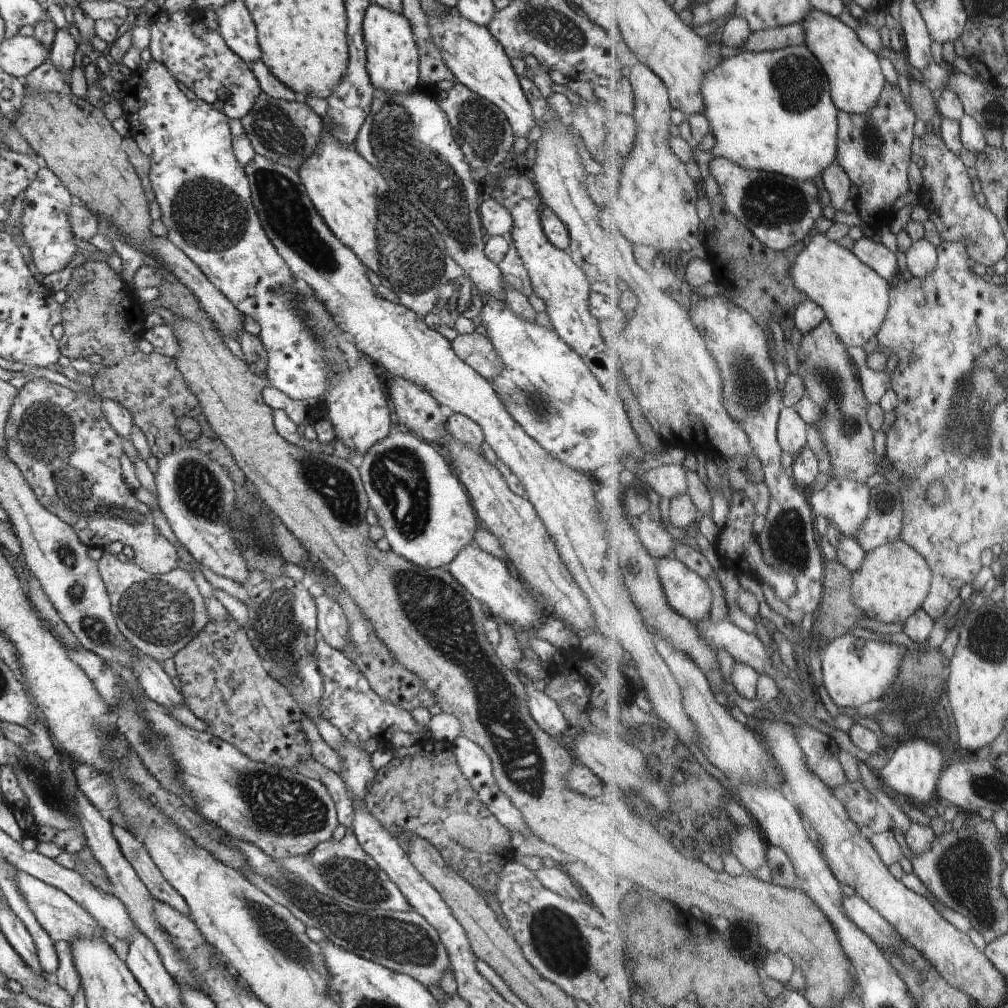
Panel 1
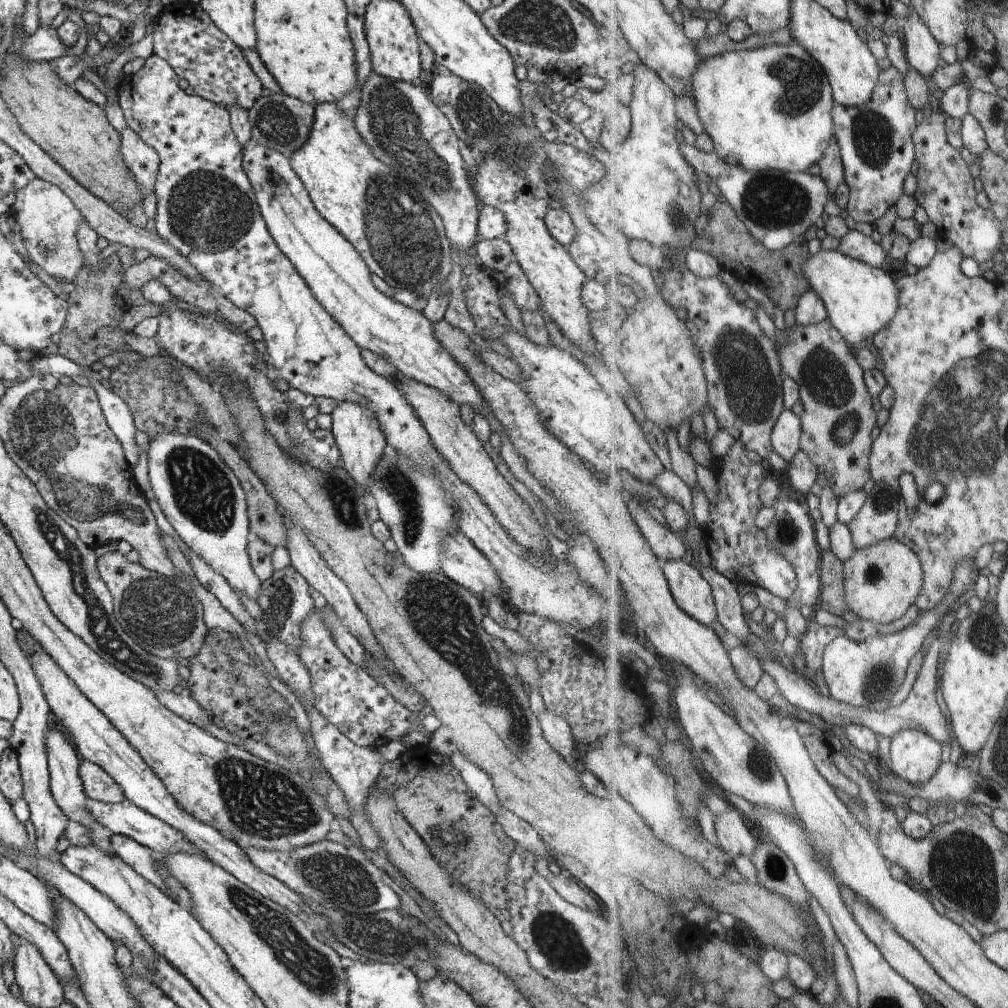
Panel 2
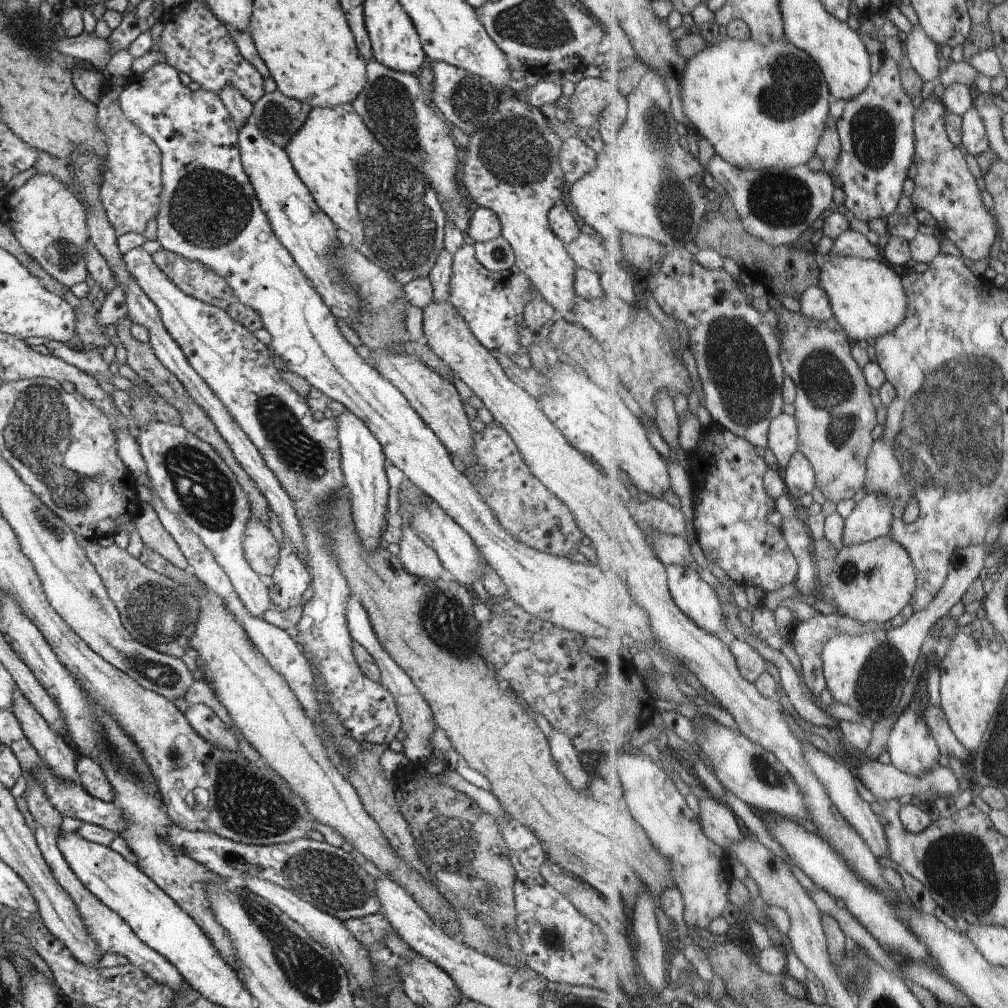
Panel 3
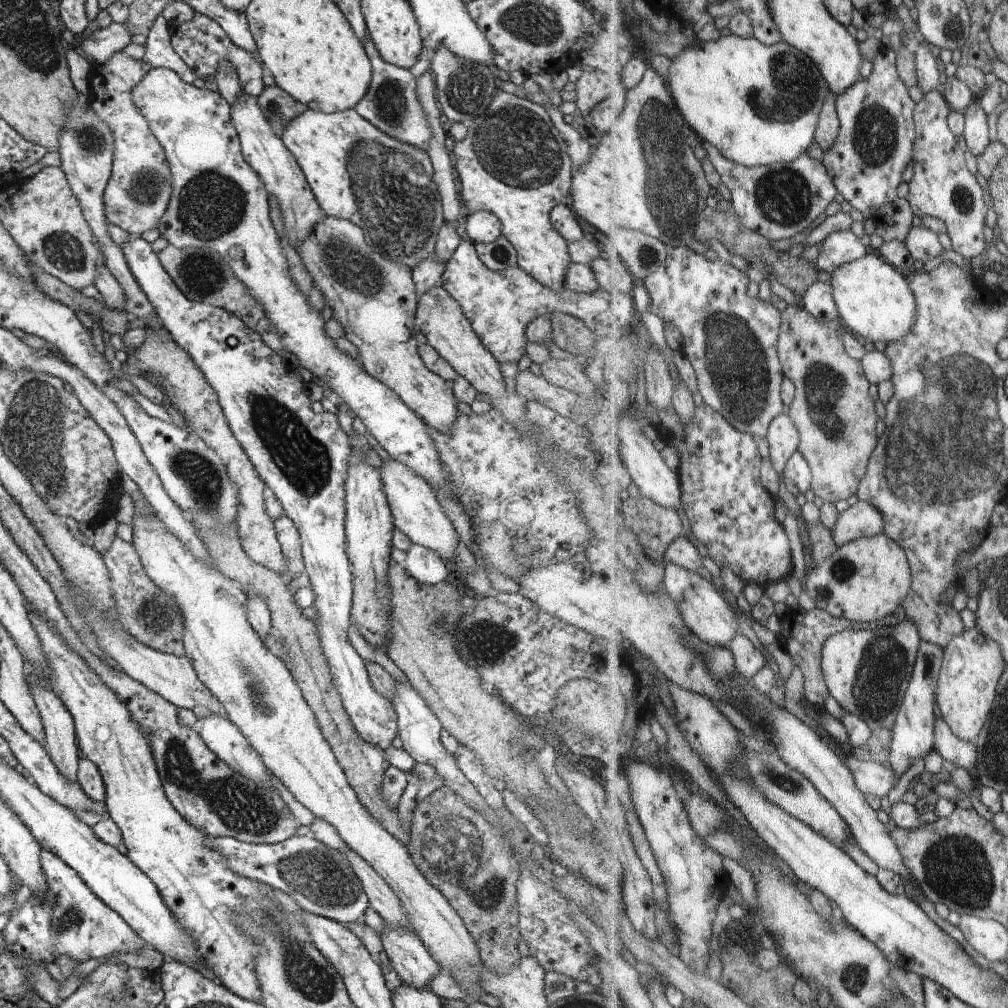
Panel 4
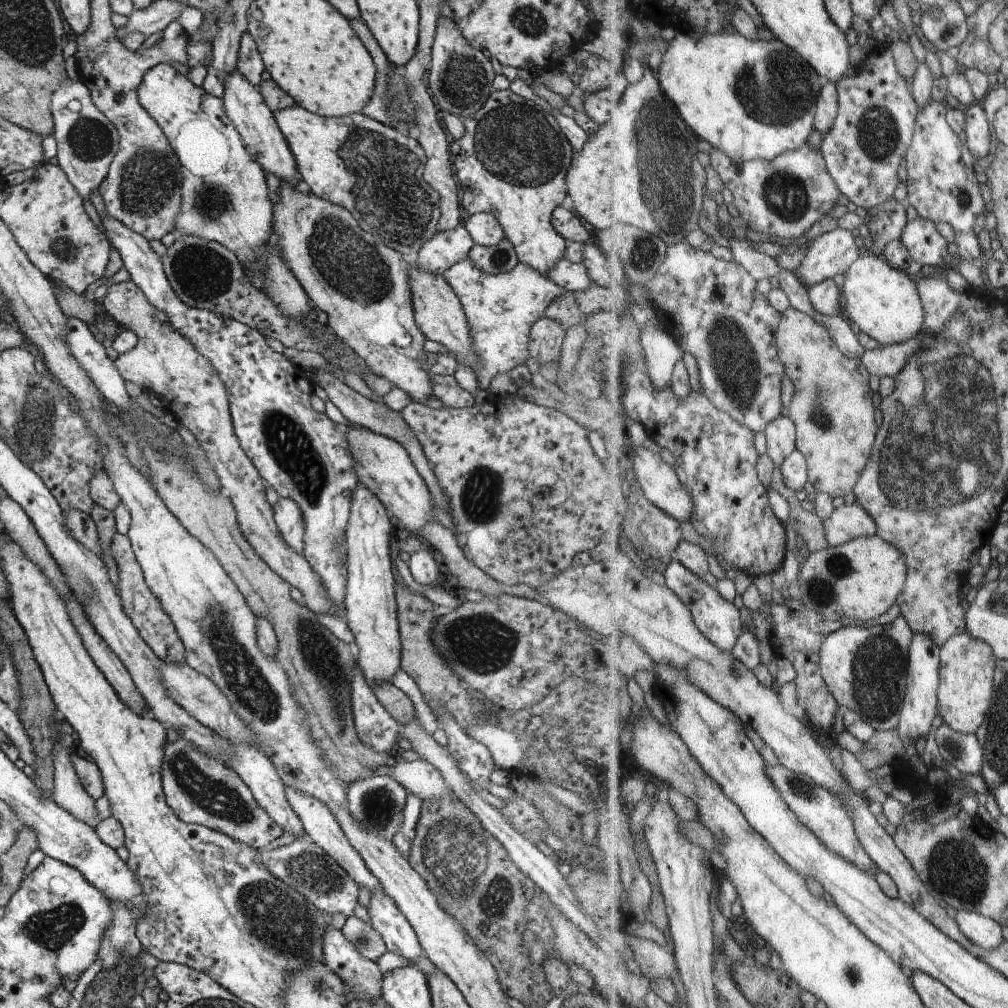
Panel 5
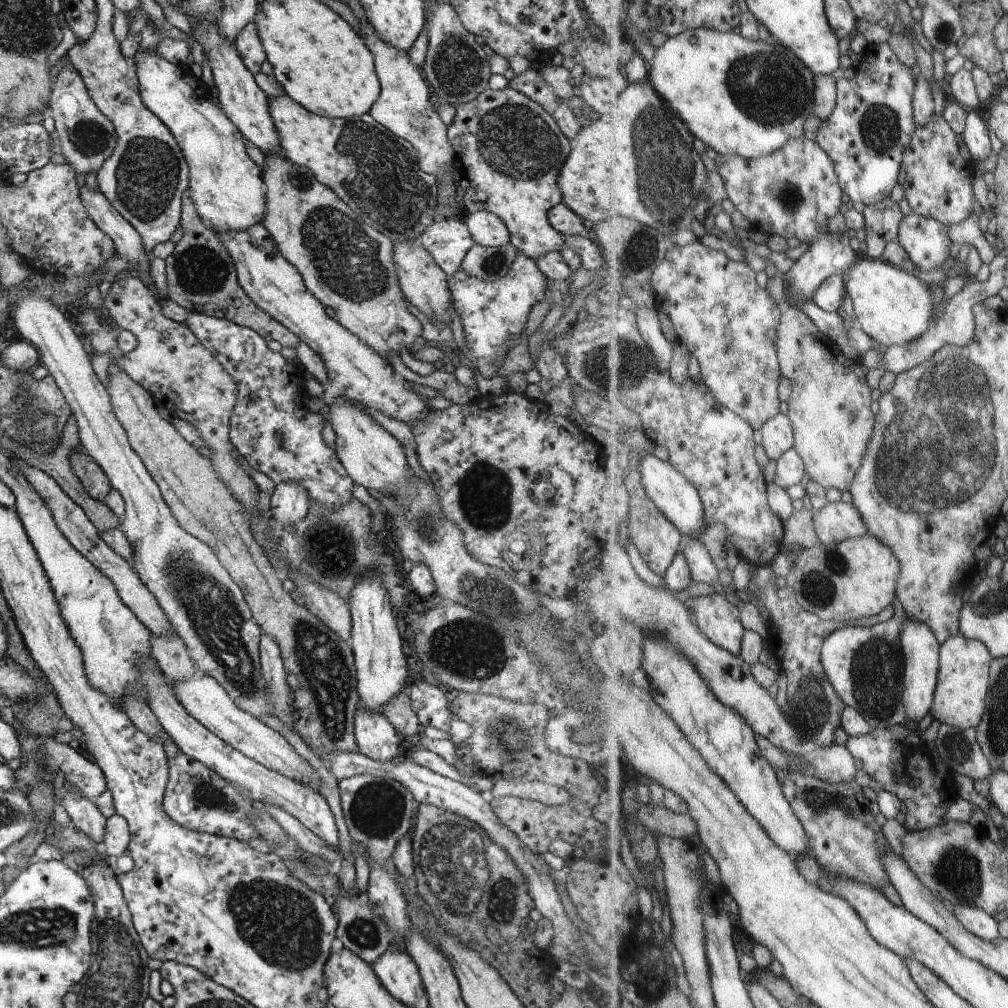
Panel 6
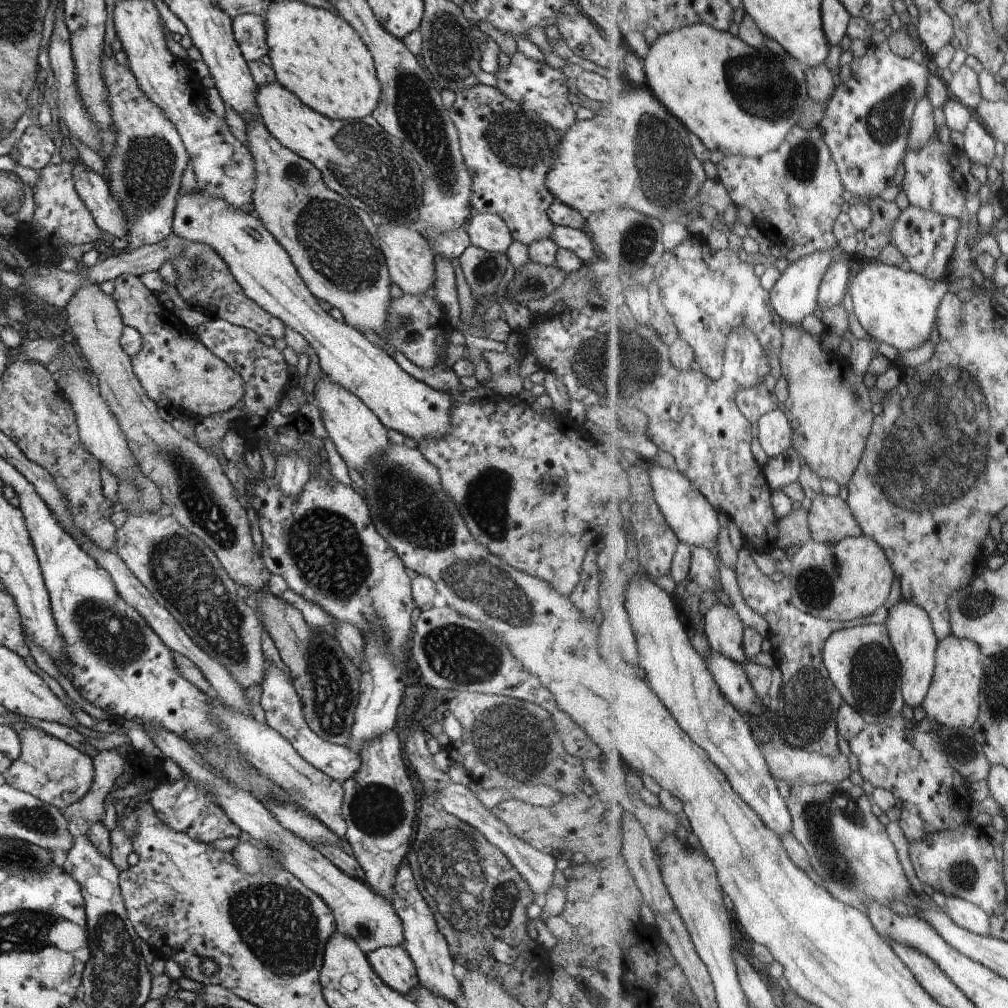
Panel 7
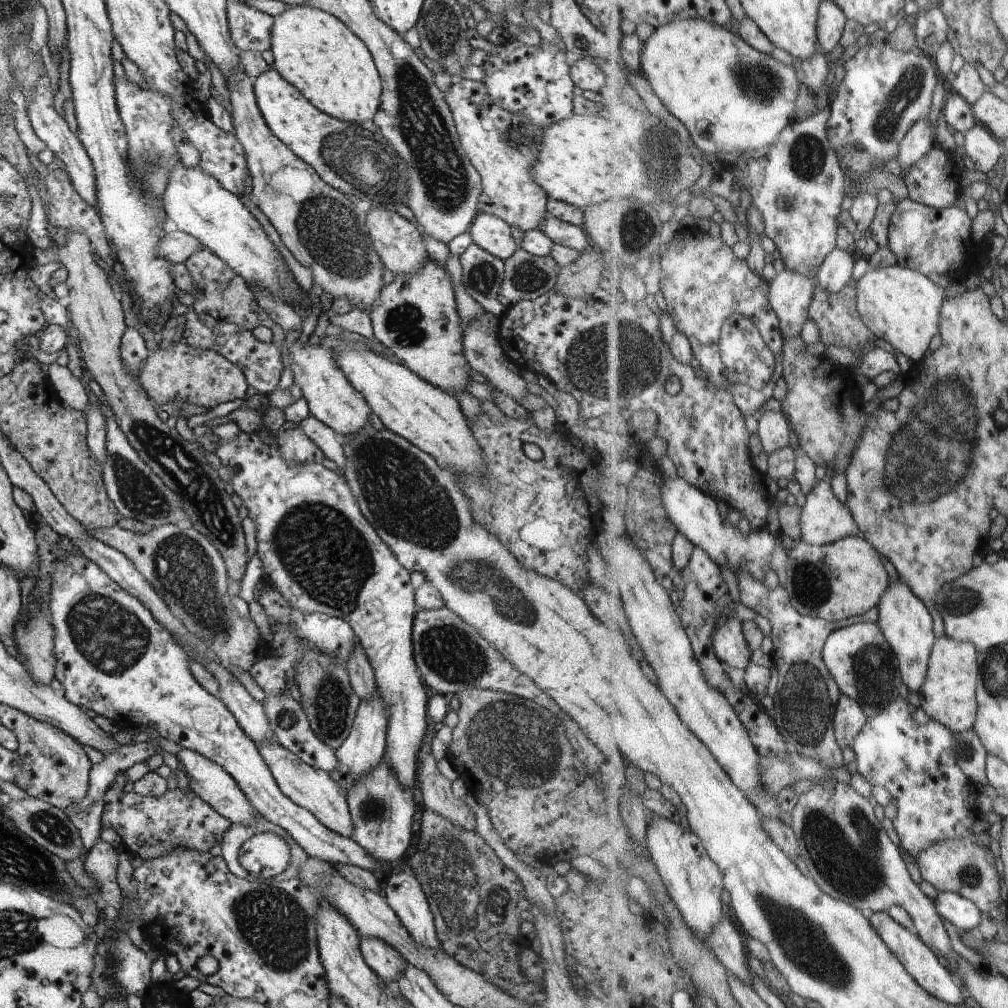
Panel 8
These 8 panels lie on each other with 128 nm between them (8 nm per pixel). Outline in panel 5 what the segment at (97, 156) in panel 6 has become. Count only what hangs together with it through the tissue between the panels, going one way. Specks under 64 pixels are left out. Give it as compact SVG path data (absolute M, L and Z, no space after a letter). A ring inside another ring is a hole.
M69 77L51 94L50 112L54 119L53 135L57 142L59 166L78 194L88 198L106 178L108 168L118 152L119 134L116 127L96 108L86 85Z

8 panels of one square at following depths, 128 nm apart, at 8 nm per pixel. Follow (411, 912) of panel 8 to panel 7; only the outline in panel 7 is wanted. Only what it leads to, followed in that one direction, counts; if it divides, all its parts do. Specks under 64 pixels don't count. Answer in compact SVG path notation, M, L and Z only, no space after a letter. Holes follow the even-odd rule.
M401 865L396 874L394 882L394 896L391 902L394 910L401 920L401 928L404 932L404 948L416 965L420 984L426 986L436 996L446 998L448 1002L462 1004L463 990L461 983L454 977L454 960L449 951L448 943L442 933L438 930L436 918L426 904L424 896L418 890L417 880L414 878L412 869L408 865Z

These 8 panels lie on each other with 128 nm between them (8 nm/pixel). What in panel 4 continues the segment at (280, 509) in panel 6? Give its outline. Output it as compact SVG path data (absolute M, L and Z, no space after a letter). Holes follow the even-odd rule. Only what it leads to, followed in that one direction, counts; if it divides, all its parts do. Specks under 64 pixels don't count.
M285 514L274 521L274 526L288 564L286 572L282 574L283 580L288 584L291 579L305 572L301 538L296 524Z

